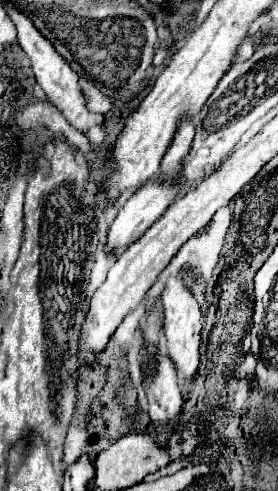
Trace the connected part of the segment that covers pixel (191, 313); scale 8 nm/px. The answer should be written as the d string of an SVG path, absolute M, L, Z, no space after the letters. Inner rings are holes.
M170 277L166 281L162 293L164 307L164 335L166 335L166 353L172 359L178 375L186 381L192 381L198 365L200 365L200 331L202 331L202 313L194 299L194 295L184 287L178 277Z

